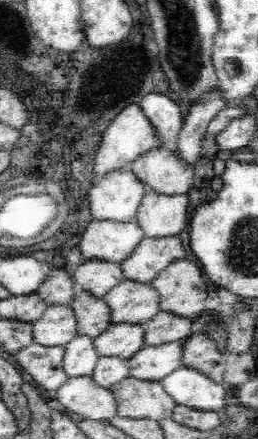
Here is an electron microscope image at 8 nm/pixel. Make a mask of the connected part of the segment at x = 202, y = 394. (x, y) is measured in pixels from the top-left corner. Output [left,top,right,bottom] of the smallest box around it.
[162,365,227,411]

